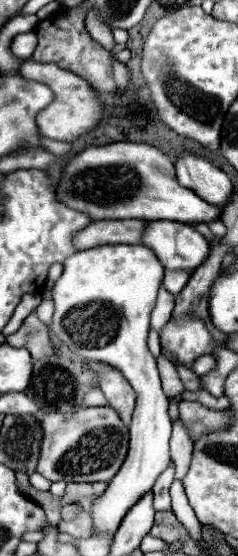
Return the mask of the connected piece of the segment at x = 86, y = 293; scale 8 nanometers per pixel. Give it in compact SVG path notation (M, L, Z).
M96 246L82 250L64 262L64 274L52 288L56 312L52 334L86 360L100 360L118 368L136 392L136 408L130 424L130 448L120 472L92 502L92 536L114 536L128 510L152 490L152 472L164 472L170 462L168 398L162 392L156 358L148 350L150 312L156 304L164 266L144 246Z

